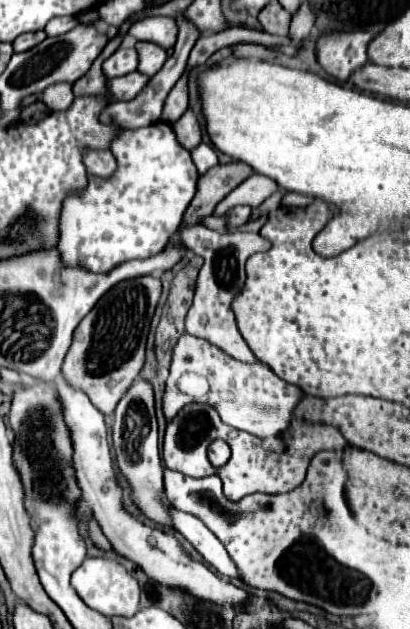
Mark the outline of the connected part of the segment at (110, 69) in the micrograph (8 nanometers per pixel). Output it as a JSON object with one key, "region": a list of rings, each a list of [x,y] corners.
{"region":[[[134,46],[130,48],[118,48],[104,64],[102,70],[108,78],[118,78],[118,76],[126,76],[130,72],[134,72],[138,68],[138,52]]]}

